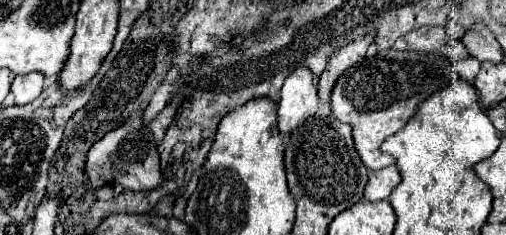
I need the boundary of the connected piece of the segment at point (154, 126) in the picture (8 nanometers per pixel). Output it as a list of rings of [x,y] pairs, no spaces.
[[[173,97],[173,101],[169,105],[165,105],[165,109],[161,113],[157,113],[151,121],[143,119],[143,107],[137,111],[135,117],[131,117],[129,121],[125,121],[125,125],[121,125],[119,129],[105,133],[103,139],[99,139],[87,153],[85,159],[85,175],[89,179],[91,189],[101,189],[105,185],[115,187],[117,183],[123,185],[123,189],[131,189],[131,191],[141,191],[141,183],[135,175],[129,175],[127,167],[133,163],[141,163],[145,169],[159,169],[157,161],[159,161],[159,153],[155,151],[157,145],[163,141],[165,131],[169,129],[169,125],[173,123],[177,109],[181,109],[183,105],[183,97]]]

